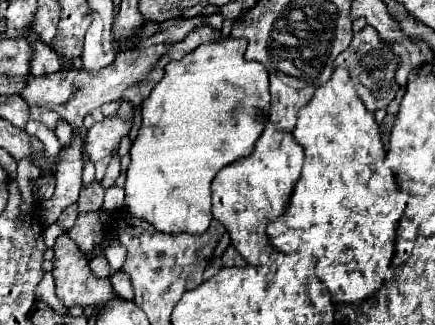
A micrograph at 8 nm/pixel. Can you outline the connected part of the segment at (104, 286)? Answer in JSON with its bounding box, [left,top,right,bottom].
[53,234,113,308]

